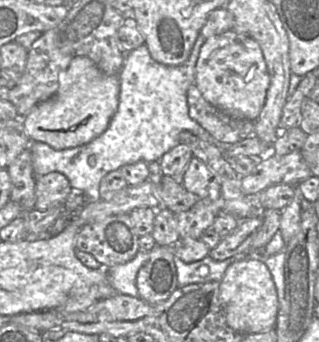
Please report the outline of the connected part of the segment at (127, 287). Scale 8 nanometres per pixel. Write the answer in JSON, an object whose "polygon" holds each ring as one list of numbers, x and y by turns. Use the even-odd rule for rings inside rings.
{"polygon":[[139,250,136,256,126,263,104,267,108,280,116,293,139,297,136,285,137,274,148,258,149,252]]}

